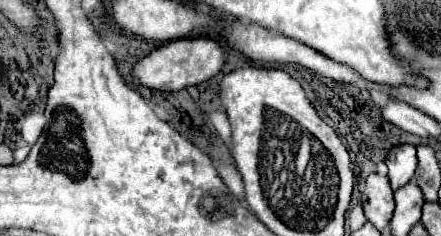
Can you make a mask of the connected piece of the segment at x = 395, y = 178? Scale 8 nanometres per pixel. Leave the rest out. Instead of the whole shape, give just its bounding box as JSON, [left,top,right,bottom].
[386,144,418,190]

